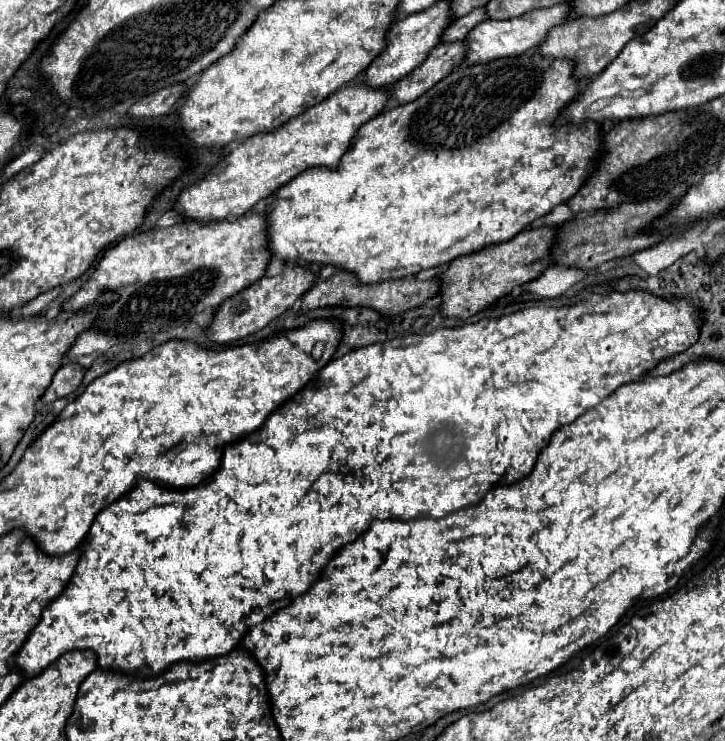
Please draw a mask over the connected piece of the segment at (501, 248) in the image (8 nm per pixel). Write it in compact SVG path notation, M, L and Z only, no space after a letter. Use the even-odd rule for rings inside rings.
M539 227L539 229L525 229L513 239L497 245L489 245L473 255L457 257L449 263L447 271L437 275L439 281L439 295L441 305L439 313L443 317L459 317L467 319L479 311L483 311L487 305L495 303L503 295L507 295L513 287L525 285L527 281L539 277L549 261L549 249L553 243L553 231L555 227Z

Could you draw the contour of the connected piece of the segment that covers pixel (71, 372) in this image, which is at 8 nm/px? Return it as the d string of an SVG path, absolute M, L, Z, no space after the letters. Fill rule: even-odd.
M68 362L67 365L63 365L55 375L53 375L53 381L51 385L47 387L45 395L41 397L41 403L53 403L55 399L59 397L67 397L71 395L79 383L81 383L83 375L81 375L81 365L79 363Z

